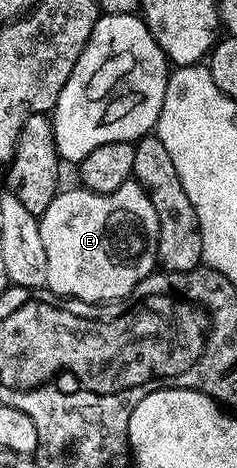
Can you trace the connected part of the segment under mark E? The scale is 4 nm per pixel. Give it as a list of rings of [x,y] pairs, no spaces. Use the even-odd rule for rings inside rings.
[[[129,182],[118,186],[110,194],[92,192],[89,188],[75,186],[76,188],[65,187],[57,191],[54,202],[46,206],[46,210],[38,217],[40,222],[40,233],[42,234],[42,247],[46,250],[46,288],[56,296],[63,296],[69,300],[81,300],[91,304],[110,304],[113,300],[122,300],[131,294],[147,276],[151,276],[158,264],[158,238],[160,237],[160,227],[158,226],[158,214],[154,214],[154,206],[144,189],[135,182]]]

